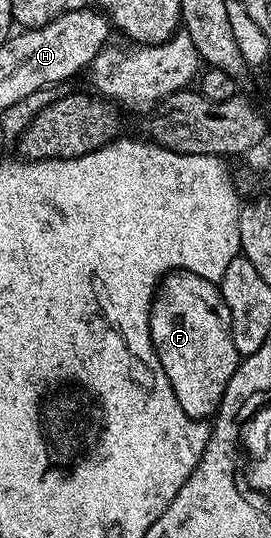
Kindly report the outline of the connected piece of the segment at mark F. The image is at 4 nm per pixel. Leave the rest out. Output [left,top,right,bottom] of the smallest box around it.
[149,271,241,420]

